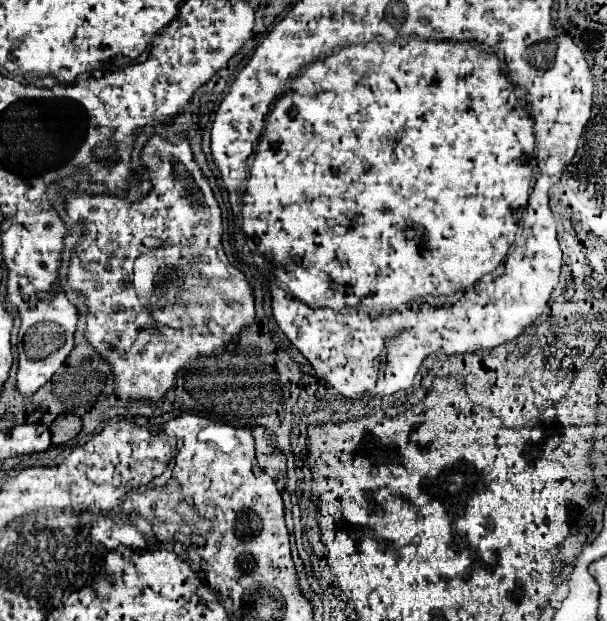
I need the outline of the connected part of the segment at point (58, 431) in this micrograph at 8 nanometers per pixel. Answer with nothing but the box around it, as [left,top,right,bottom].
[50,413,82,445]

